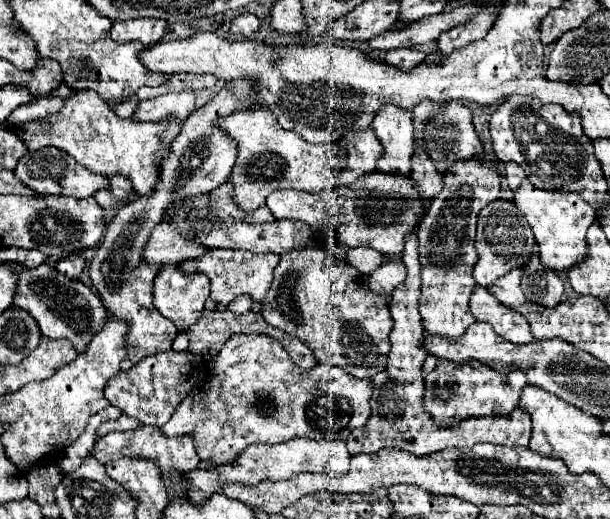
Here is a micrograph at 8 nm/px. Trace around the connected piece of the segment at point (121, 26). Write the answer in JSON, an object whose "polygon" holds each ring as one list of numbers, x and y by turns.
{"polygon":[[131,19,115,21,111,27,113,41,141,41,143,45,157,43,165,33,165,21,161,19]]}

